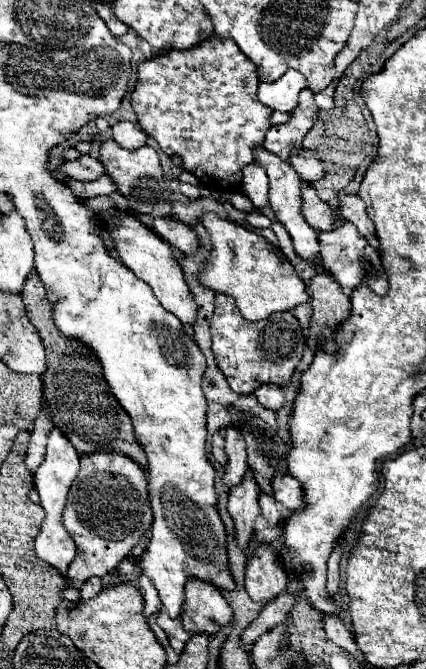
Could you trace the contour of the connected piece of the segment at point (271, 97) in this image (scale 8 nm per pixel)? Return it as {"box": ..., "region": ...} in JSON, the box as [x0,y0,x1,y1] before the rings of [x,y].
{"box":[258,70,308,124],"region":[[[288,70],[280,80],[272,84],[262,82],[258,86],[258,100],[272,110],[280,110],[270,116],[272,124],[284,124],[284,120],[288,120],[288,114],[282,114],[282,112],[292,112],[296,108],[298,94],[306,86],[308,86],[306,78],[296,70]]]}

